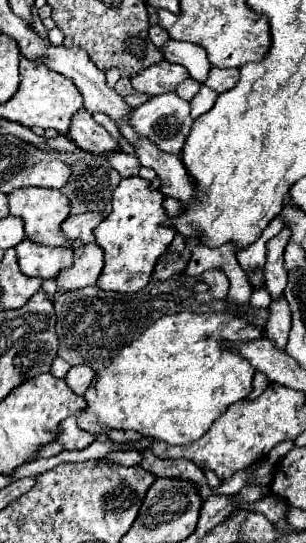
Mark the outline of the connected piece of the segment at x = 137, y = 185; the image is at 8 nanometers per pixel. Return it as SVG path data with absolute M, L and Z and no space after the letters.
M139 176L121 180L117 190L113 192L111 214L93 230L95 242L105 252L105 266L97 280L99 290L133 294L147 286L159 256L167 250L175 236L173 228L161 226L161 222L169 218L163 208L163 198L165 196L161 192L149 190L149 182Z

